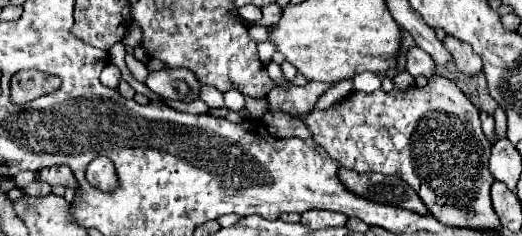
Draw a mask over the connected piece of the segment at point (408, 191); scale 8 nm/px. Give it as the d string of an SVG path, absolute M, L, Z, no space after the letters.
M339 168L337 176L339 176L341 184L345 188L349 188L349 192L353 192L361 198L367 198L377 204L407 208L417 214L427 214L427 208L421 202L421 198L415 194L415 190L397 176L389 178L385 174L375 174L375 172L357 174L347 168Z

